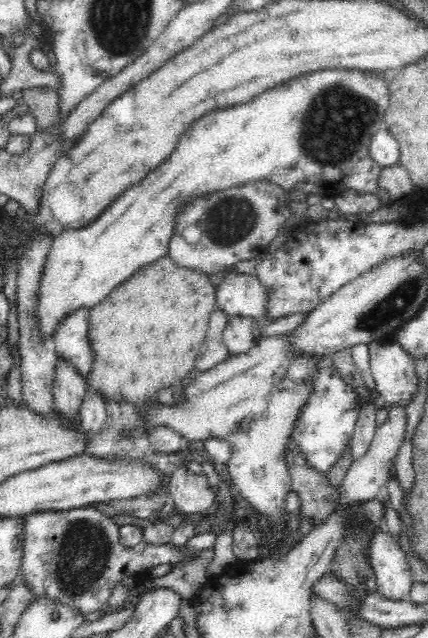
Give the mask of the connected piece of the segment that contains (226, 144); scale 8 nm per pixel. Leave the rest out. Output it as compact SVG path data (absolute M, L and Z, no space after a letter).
M326 69L306 74L299 74L291 78L288 82L279 84L275 87L266 89L262 94L255 96L248 102L237 104L231 107L220 107L208 111L202 118L195 120L189 129L179 138L178 144L174 152L169 158L162 162L154 171L148 173L138 184L134 184L132 188L125 190L94 222L76 230L68 229L60 232L58 236L53 238L50 252L46 257L45 265L43 266L38 292L37 292L37 307L35 316L37 316L37 327L41 336L46 338L44 341L51 342L54 337L56 328L72 314L74 311L89 309L97 305L103 298L106 298L119 284L122 284L127 278L130 278L134 273L137 273L142 266L146 266L159 258L164 258L169 254L174 247L173 230L175 218L179 210L191 200L198 198L208 193L213 193L219 190L224 190L232 187L239 187L249 182L268 181L272 184L280 186L286 190L302 190L308 194L319 194L324 197L337 197L345 189L354 189L358 192L373 193L378 189L378 176L382 172L380 167L370 156L370 140L378 130L386 129L386 121L384 115L386 108L390 104L390 93L388 93L387 80L382 79L382 75L376 75L372 71L350 70L350 69Z

